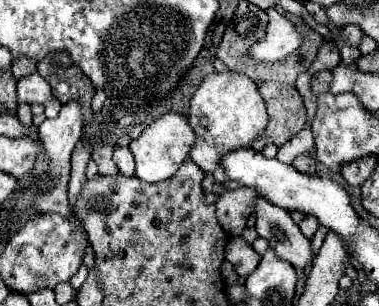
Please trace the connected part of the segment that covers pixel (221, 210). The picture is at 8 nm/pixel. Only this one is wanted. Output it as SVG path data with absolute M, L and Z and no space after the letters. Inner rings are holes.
M238 187L234 191L224 191L216 205L216 217L222 229L234 237L242 235L246 221L252 215L252 203L258 199L258 193L248 187Z

